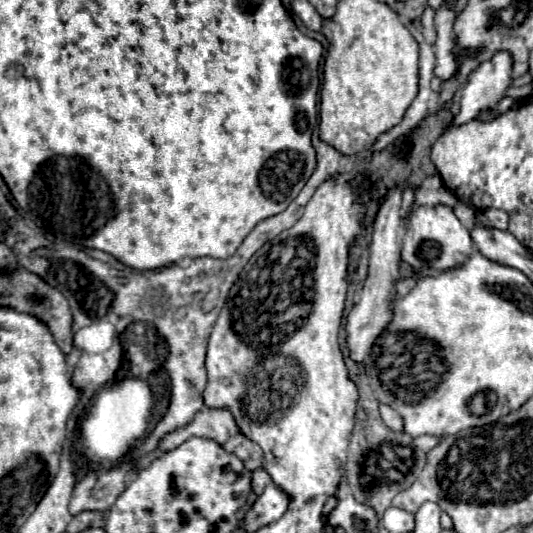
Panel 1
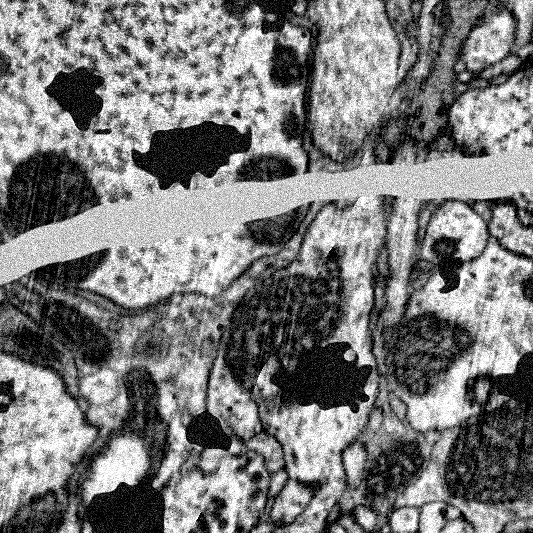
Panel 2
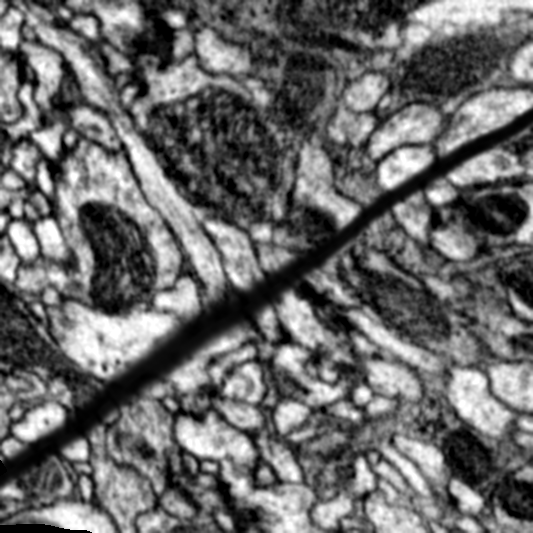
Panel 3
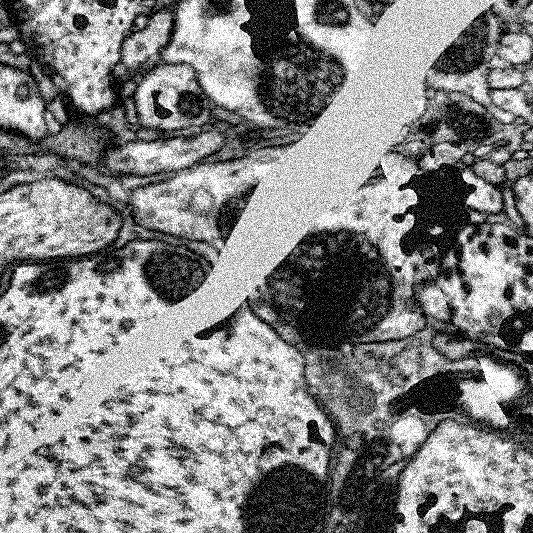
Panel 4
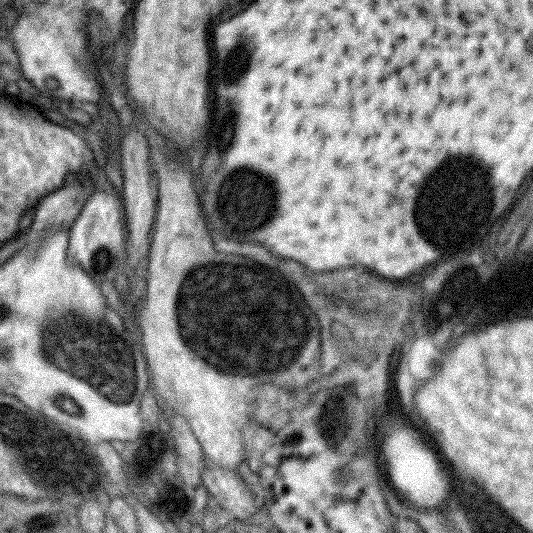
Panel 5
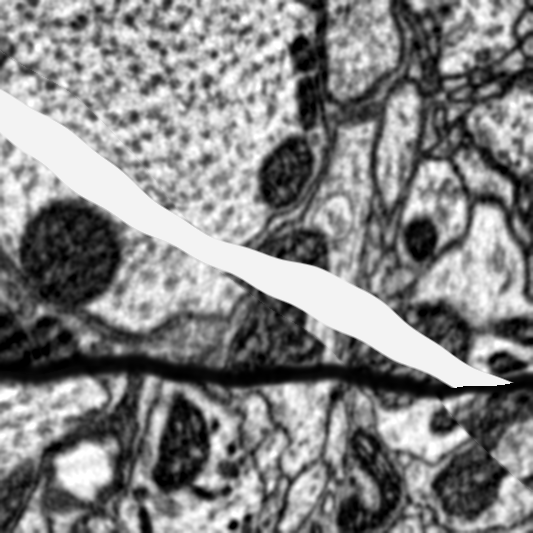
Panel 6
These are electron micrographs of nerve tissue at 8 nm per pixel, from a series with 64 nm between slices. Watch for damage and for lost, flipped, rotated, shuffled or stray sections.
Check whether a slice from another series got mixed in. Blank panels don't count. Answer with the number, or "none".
3

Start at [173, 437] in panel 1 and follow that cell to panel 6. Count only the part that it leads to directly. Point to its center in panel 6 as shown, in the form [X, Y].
[255, 423]

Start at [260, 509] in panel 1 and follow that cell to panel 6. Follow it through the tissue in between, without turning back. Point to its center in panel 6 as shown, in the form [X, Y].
[305, 492]

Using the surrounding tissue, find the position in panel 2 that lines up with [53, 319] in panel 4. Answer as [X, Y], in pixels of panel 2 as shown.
[246, 63]

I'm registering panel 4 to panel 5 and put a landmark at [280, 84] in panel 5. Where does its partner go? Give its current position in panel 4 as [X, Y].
[83, 308]

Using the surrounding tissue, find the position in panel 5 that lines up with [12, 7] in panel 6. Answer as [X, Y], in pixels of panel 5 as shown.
[525, 3]

